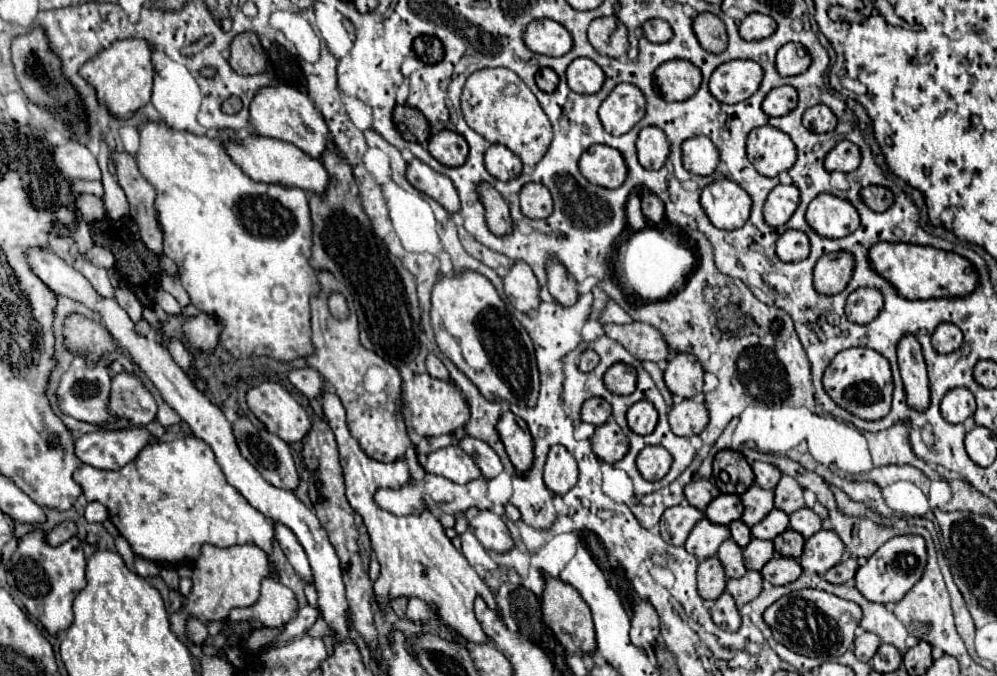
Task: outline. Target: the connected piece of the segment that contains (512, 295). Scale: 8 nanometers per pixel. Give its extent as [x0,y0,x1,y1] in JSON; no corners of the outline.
[504,261,540,313]

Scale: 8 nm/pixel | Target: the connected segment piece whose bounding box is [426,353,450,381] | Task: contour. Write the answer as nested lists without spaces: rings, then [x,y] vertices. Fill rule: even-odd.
[[[428,353],[426,367],[428,367],[428,373],[430,373],[432,377],[444,379],[444,381],[448,381],[448,379],[450,379],[450,377],[448,377],[448,371],[446,371],[446,367],[442,365],[442,361],[440,361],[440,359],[438,359],[434,353]]]

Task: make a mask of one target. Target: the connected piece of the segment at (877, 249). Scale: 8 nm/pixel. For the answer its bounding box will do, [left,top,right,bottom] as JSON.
[870,243,980,299]

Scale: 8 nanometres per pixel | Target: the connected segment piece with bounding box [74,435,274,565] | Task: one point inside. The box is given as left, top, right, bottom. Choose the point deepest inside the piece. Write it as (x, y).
(169, 501)

